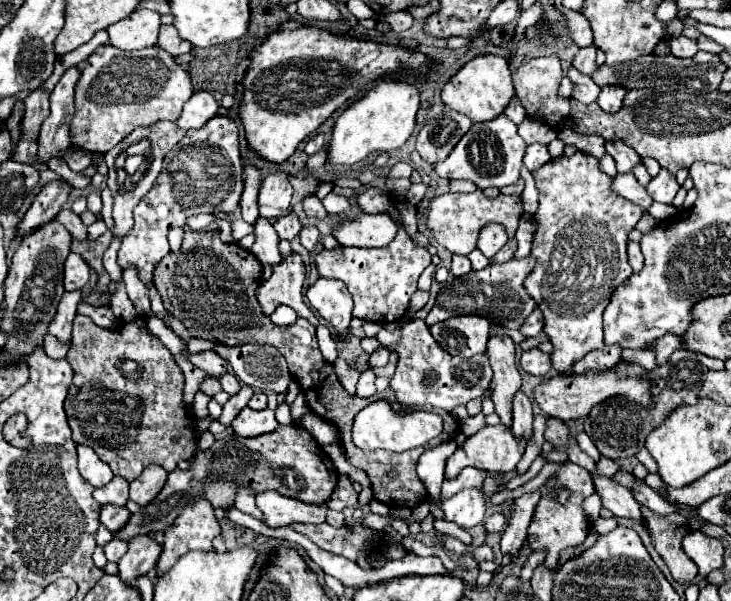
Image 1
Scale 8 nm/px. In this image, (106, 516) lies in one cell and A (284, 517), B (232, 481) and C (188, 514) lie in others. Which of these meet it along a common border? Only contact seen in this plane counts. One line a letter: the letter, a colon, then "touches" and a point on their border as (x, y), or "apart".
A: apart
B: touches (124, 524)
C: apart

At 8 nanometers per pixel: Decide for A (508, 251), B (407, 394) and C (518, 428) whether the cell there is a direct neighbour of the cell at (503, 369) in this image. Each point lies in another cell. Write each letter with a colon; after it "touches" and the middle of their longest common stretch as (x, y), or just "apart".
A: apart
B: touches (491, 368)
C: touches (511, 407)

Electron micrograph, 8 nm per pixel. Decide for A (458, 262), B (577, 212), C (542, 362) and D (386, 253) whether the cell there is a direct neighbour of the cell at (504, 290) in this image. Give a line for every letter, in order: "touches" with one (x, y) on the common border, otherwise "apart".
A: touches (461, 276)
B: touches (525, 277)
C: apart
D: apart

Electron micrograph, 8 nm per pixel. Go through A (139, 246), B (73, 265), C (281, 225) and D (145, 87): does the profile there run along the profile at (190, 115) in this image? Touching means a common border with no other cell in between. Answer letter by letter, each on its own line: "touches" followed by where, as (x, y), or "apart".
A: touches (203, 125)
B: apart
C: apart
D: touches (183, 106)

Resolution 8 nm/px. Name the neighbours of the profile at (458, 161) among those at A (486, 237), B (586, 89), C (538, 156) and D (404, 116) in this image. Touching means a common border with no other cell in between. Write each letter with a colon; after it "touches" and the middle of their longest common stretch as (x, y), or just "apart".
A: apart
B: apart
C: touches (524, 154)
D: apart

